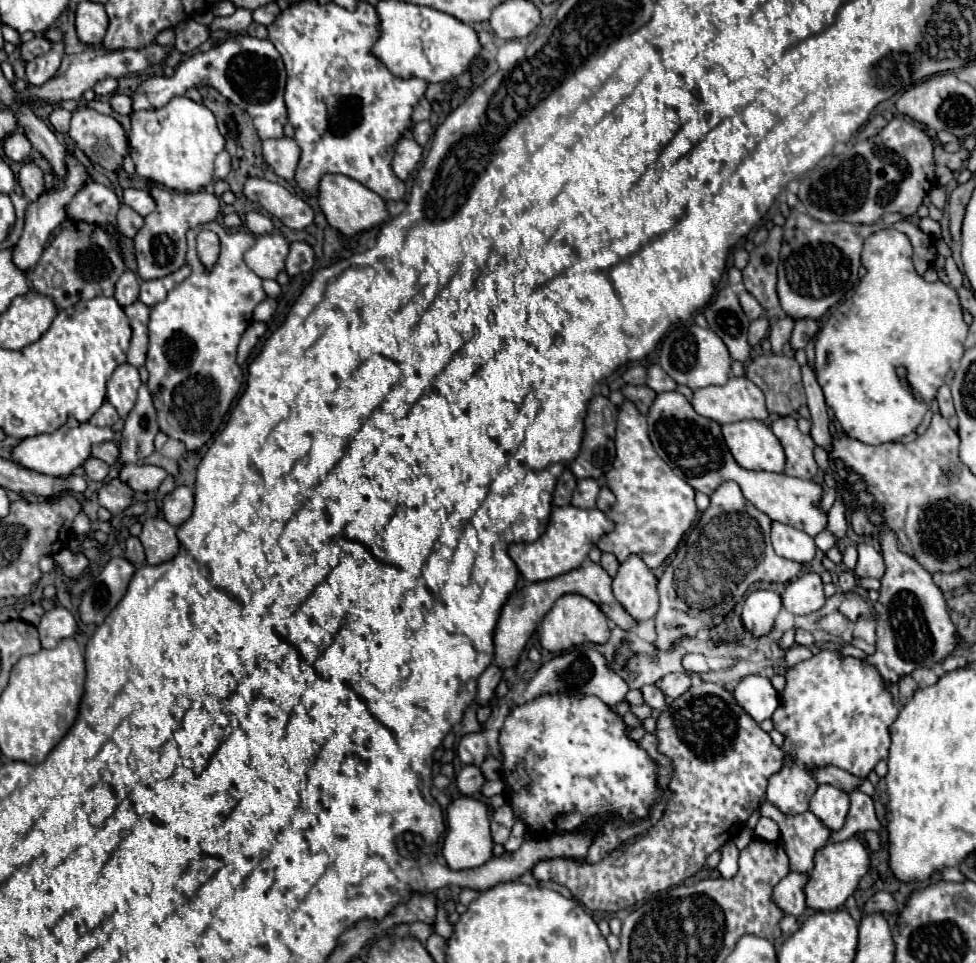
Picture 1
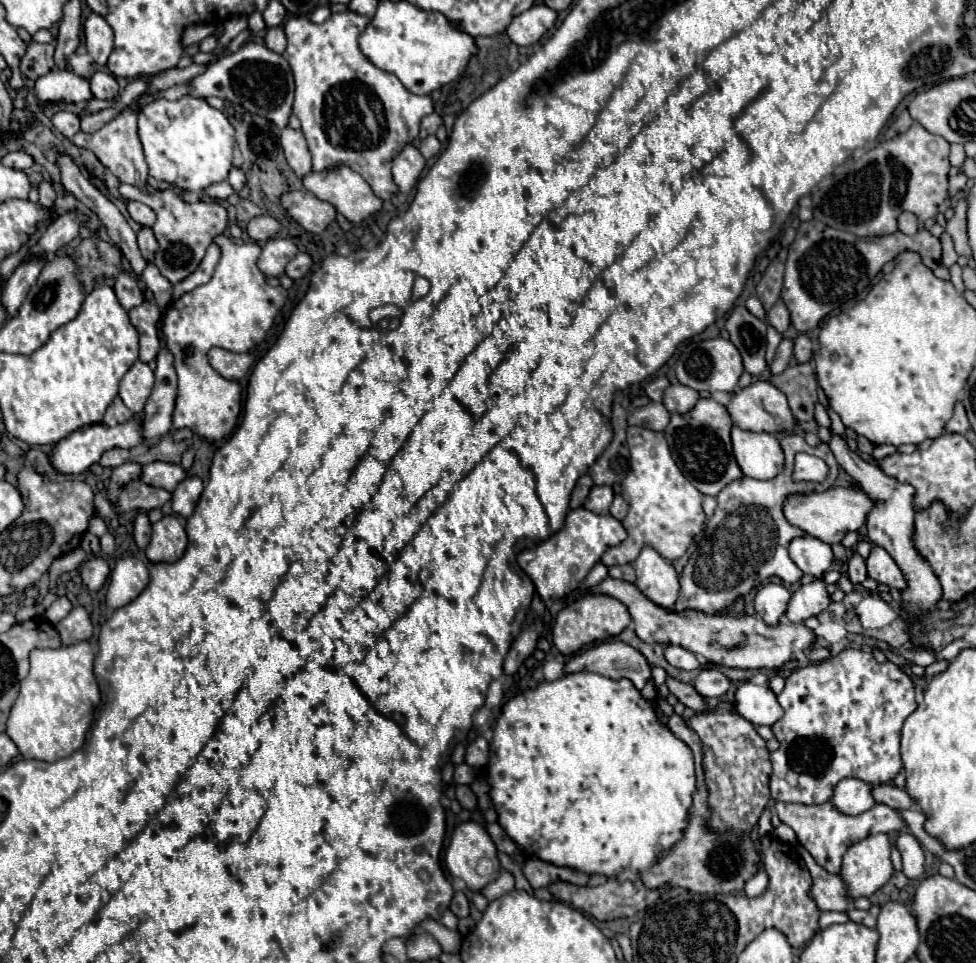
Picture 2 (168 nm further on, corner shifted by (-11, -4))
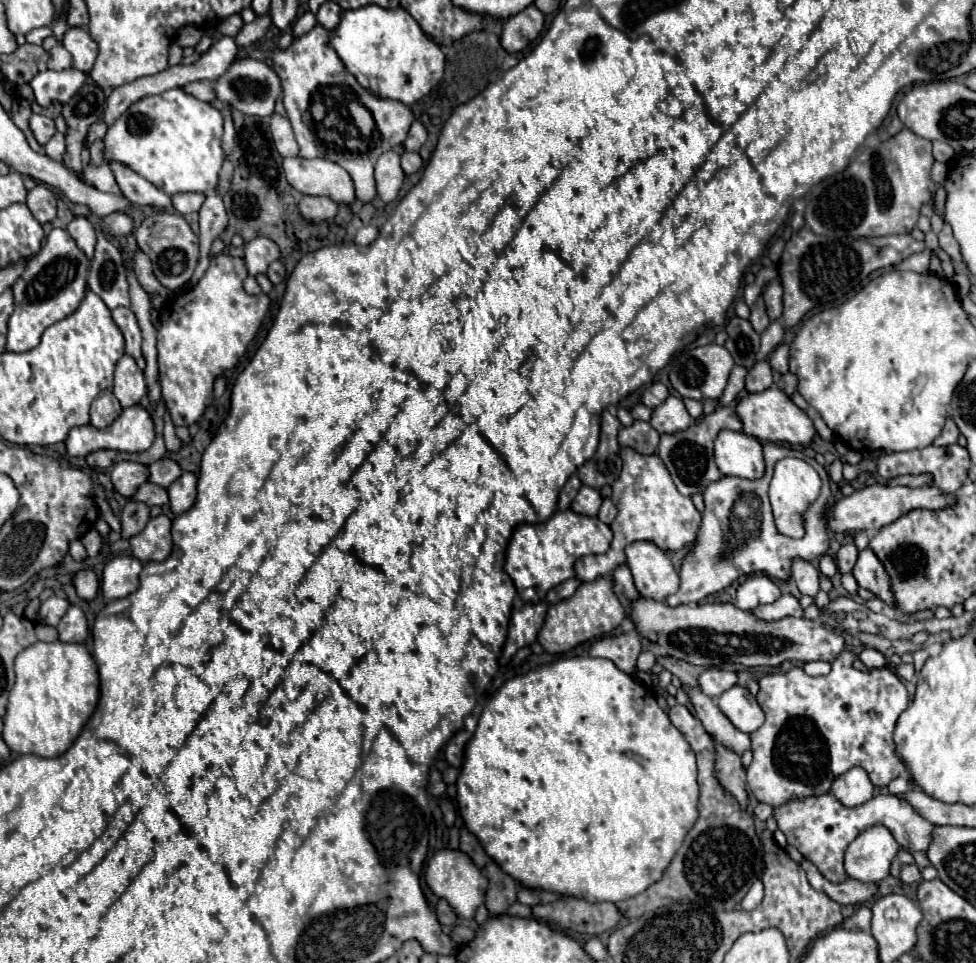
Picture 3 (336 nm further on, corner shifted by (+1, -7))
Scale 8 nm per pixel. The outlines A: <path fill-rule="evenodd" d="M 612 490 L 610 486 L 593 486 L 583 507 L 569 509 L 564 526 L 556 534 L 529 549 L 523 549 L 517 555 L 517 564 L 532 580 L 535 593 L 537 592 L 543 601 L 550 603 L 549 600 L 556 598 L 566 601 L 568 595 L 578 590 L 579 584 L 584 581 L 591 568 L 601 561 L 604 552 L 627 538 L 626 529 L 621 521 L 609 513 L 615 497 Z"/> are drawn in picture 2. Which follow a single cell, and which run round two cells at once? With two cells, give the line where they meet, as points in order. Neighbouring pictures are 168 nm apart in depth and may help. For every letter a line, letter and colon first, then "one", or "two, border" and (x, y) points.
A: two, border (582, 507), (586, 507), (595, 513), (608, 513)

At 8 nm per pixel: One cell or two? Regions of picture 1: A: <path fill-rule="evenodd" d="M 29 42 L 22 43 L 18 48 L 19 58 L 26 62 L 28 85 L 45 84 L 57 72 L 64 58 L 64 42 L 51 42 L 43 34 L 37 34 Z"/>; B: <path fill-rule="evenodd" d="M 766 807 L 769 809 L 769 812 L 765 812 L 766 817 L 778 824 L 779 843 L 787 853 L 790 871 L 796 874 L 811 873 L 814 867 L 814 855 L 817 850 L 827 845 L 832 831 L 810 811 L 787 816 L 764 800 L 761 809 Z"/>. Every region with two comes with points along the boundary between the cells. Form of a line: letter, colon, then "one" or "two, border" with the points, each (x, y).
A: two, border (54, 43), (45, 53), (25, 61)
B: one

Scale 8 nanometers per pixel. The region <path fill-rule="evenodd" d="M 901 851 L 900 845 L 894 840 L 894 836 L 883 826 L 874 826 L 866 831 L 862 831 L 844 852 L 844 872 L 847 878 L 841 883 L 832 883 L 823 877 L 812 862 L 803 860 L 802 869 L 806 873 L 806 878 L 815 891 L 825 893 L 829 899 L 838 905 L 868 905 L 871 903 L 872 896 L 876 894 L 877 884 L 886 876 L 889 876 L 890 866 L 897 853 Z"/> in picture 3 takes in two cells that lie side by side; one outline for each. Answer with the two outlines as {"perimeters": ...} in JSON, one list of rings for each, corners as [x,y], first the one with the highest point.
{"perimeters":[[[[883,826],[862,831],[844,852],[844,872],[847,878],[860,883],[878,884],[889,876],[890,866],[900,845]]],[[[803,860],[802,869],[806,873],[806,878],[815,891],[825,893],[829,899],[838,905],[868,905],[871,903],[872,896],[876,894],[877,884],[860,883],[855,879],[846,878],[841,883],[832,883],[823,877],[812,862]]]]}

